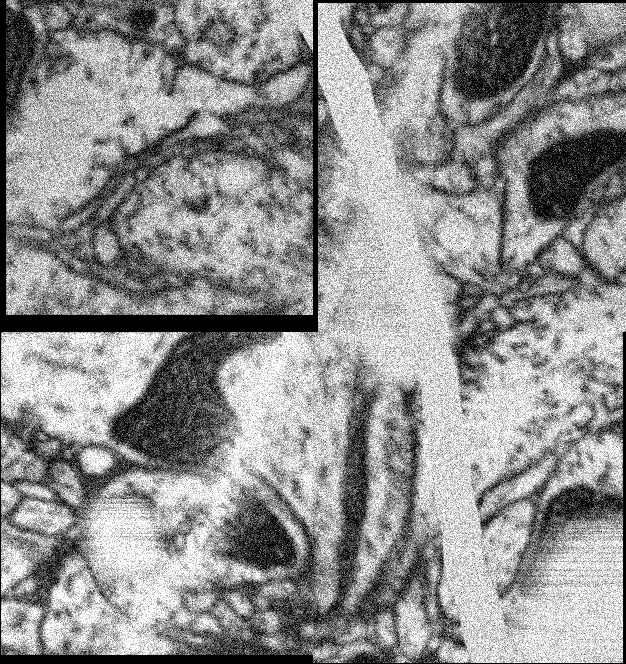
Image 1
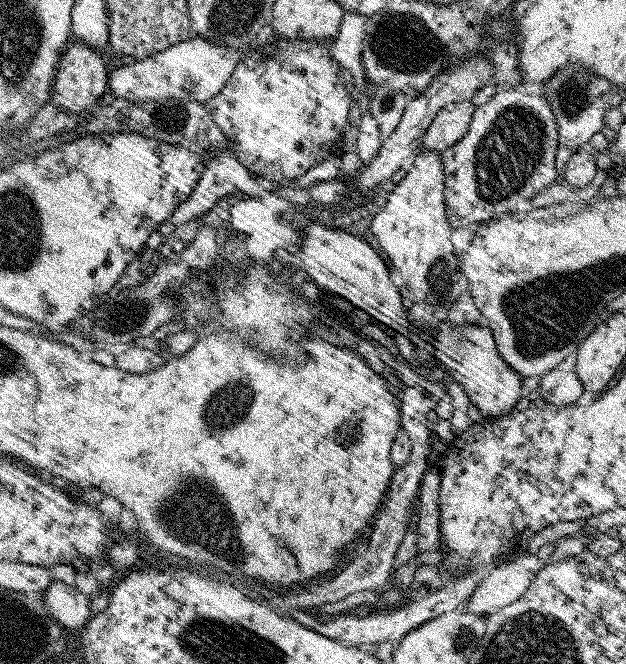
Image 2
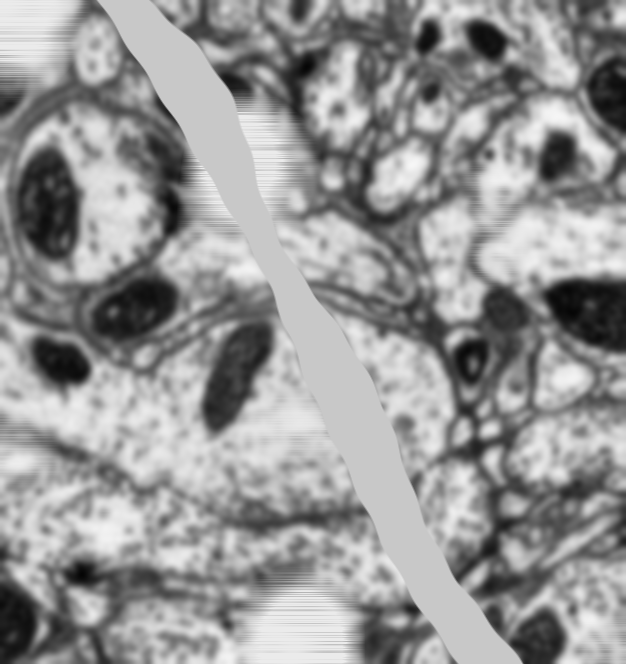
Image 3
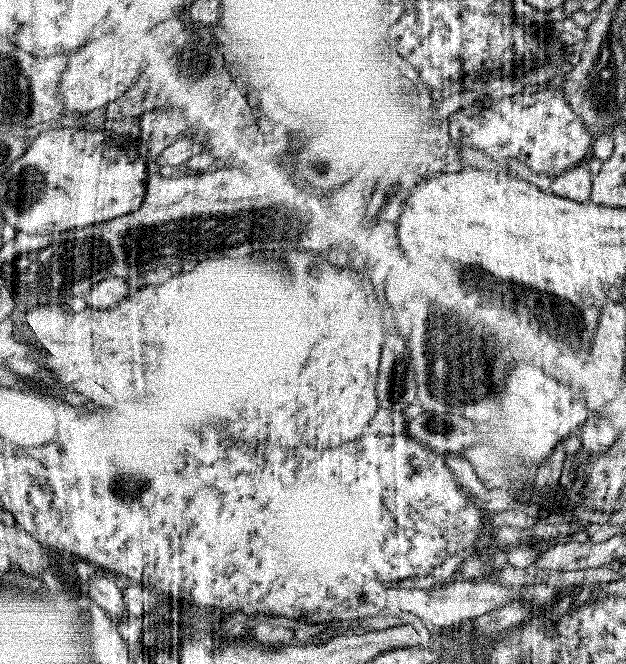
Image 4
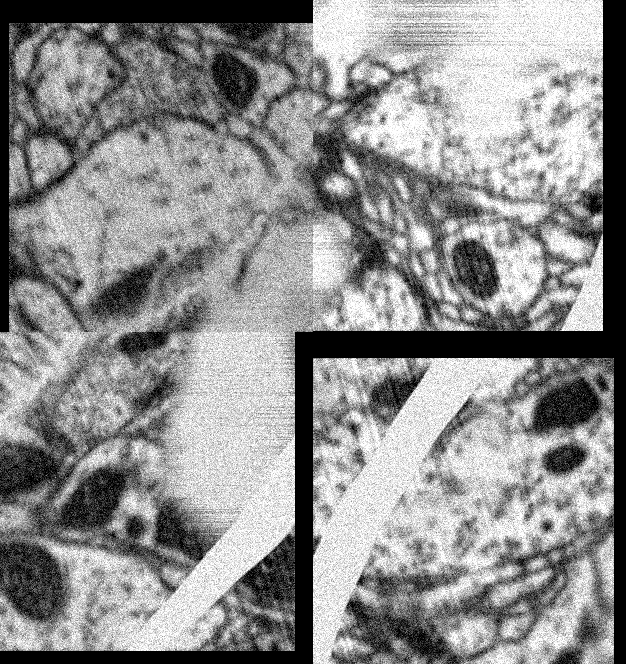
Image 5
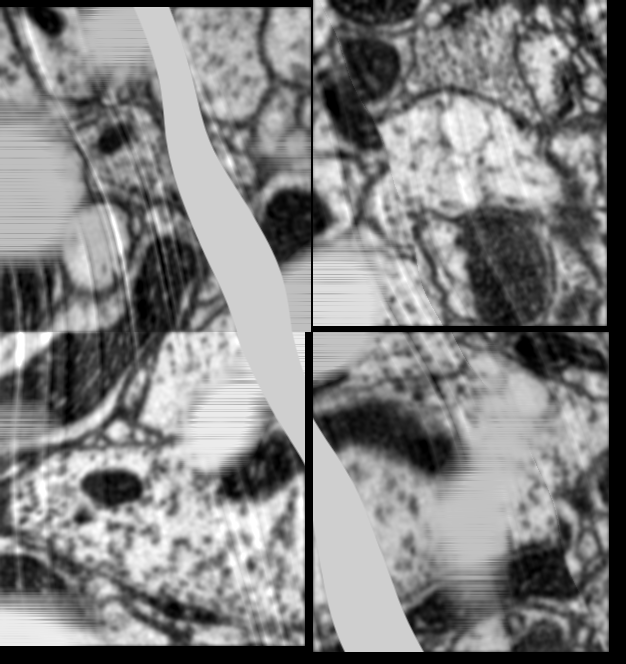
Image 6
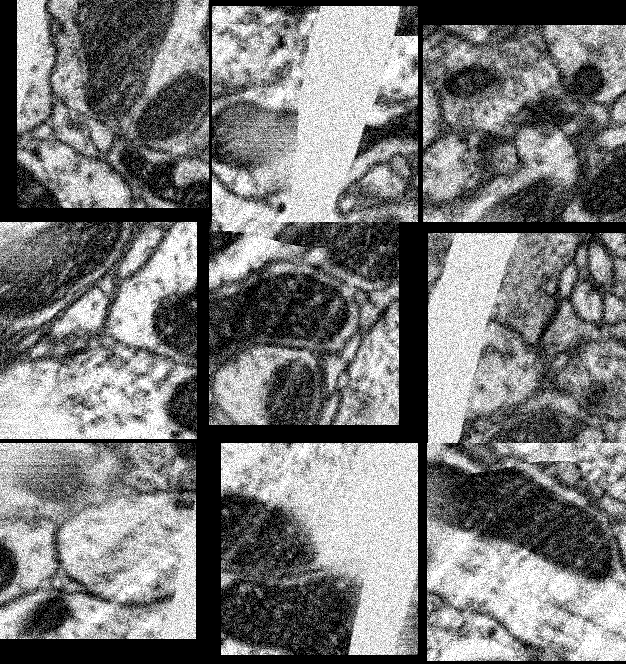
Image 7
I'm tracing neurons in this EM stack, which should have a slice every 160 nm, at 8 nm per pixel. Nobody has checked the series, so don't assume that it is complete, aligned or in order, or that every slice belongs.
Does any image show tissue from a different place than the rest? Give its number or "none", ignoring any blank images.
none

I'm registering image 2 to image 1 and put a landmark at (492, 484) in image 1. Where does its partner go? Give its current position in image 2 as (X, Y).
(450, 597)

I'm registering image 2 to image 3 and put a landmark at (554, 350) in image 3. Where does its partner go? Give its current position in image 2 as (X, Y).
(498, 355)

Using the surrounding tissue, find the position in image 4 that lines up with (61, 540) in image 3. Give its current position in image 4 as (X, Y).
(72, 514)

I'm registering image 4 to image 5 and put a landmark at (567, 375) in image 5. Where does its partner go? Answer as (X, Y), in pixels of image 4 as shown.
(94, 405)

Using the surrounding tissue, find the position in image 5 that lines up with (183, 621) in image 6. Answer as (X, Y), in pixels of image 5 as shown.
(503, 571)

